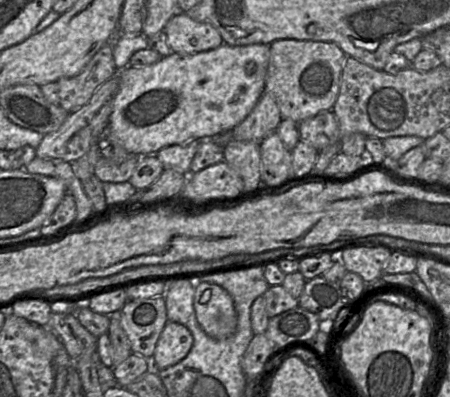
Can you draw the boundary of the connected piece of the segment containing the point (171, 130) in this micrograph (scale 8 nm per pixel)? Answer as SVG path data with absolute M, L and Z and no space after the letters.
M223 43L216 49L204 51L192 55L171 53L162 57L160 61L153 65L144 67L126 67L118 71L119 87L112 99L112 112L109 116L108 128L119 143L130 154L139 156L156 154L162 148L183 144L193 140L212 139L212 137L223 132L232 131L240 124L253 110L262 94L265 92L266 75L270 58L270 45L252 44L246 46L229 46Z

